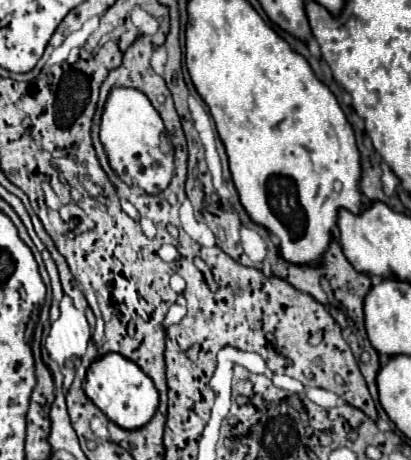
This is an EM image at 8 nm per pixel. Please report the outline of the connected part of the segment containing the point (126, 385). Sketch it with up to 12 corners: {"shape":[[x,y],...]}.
{"shape":[[120,353],[86,371],[84,393],[124,429],[148,423],[152,379]]}

